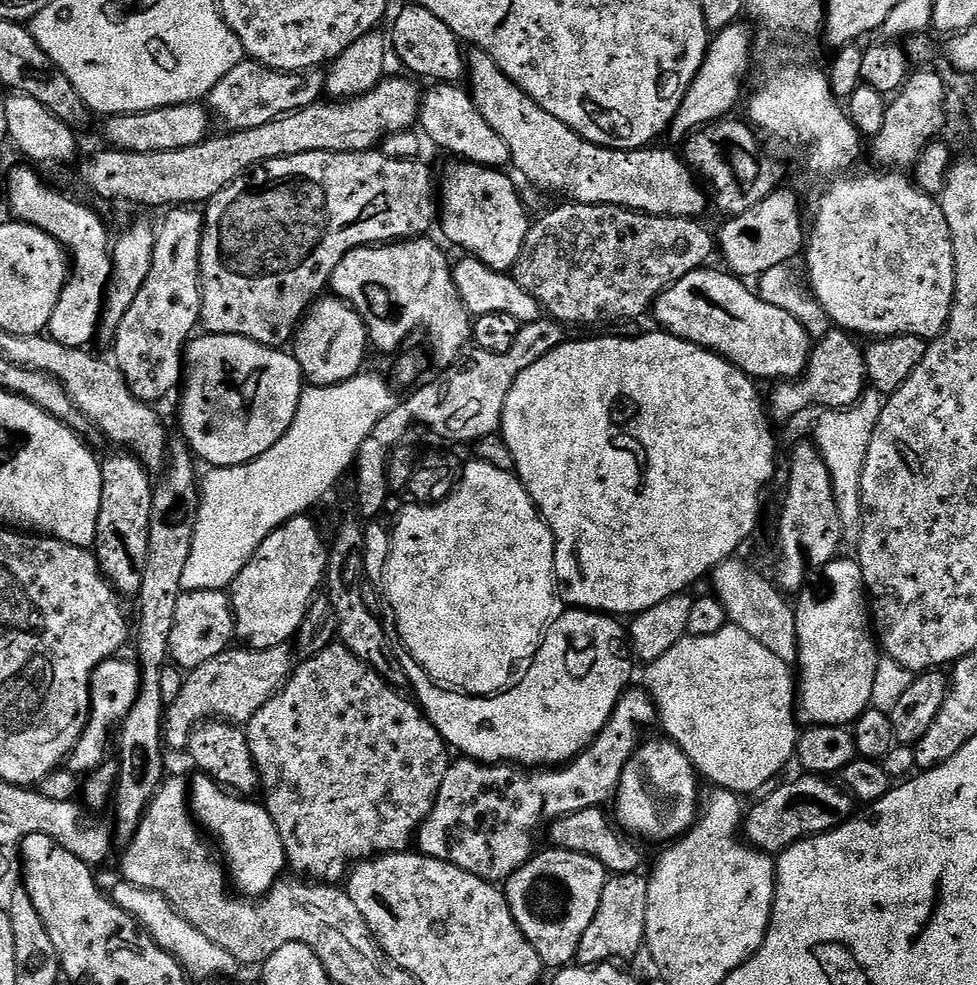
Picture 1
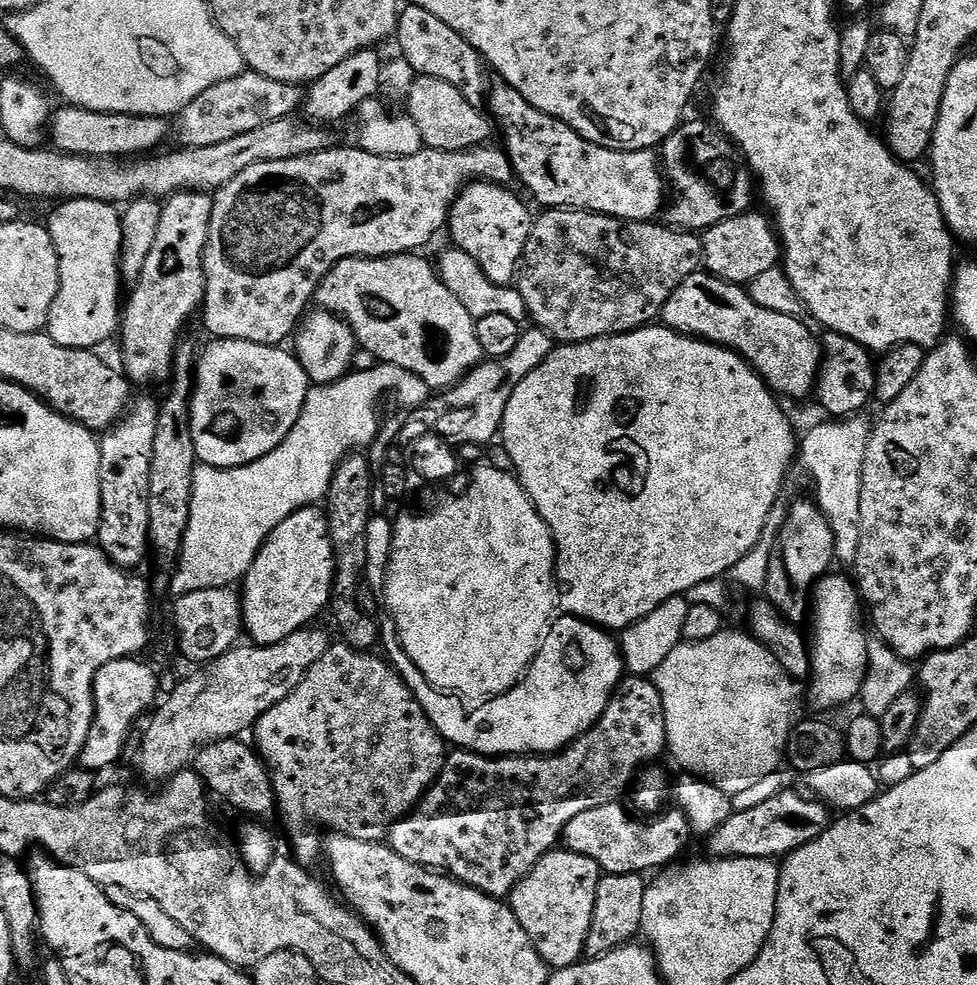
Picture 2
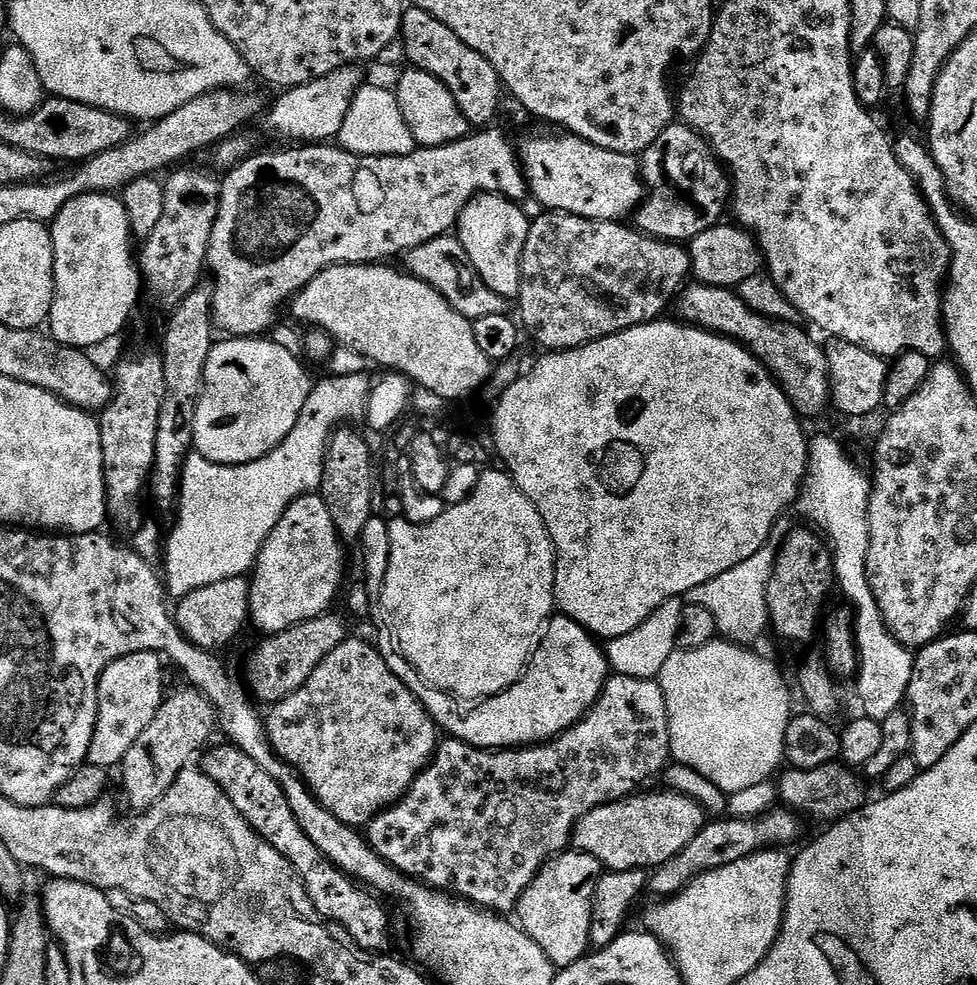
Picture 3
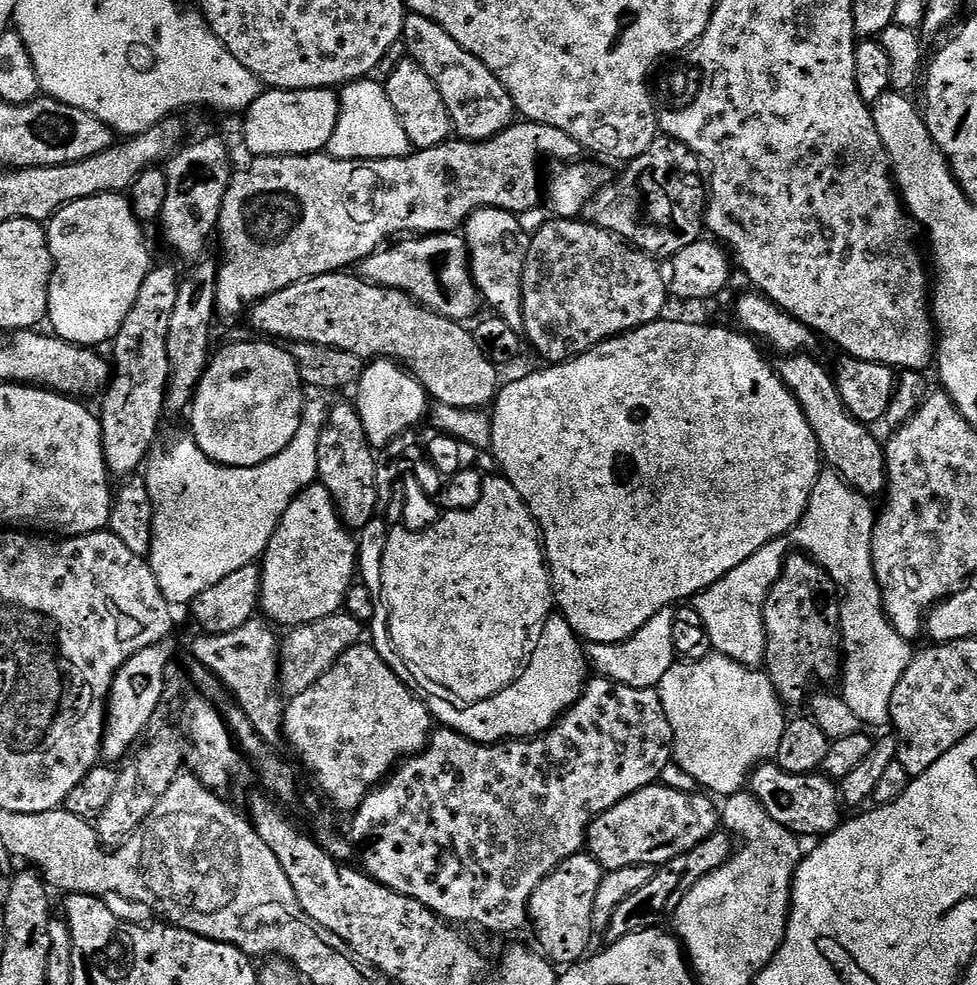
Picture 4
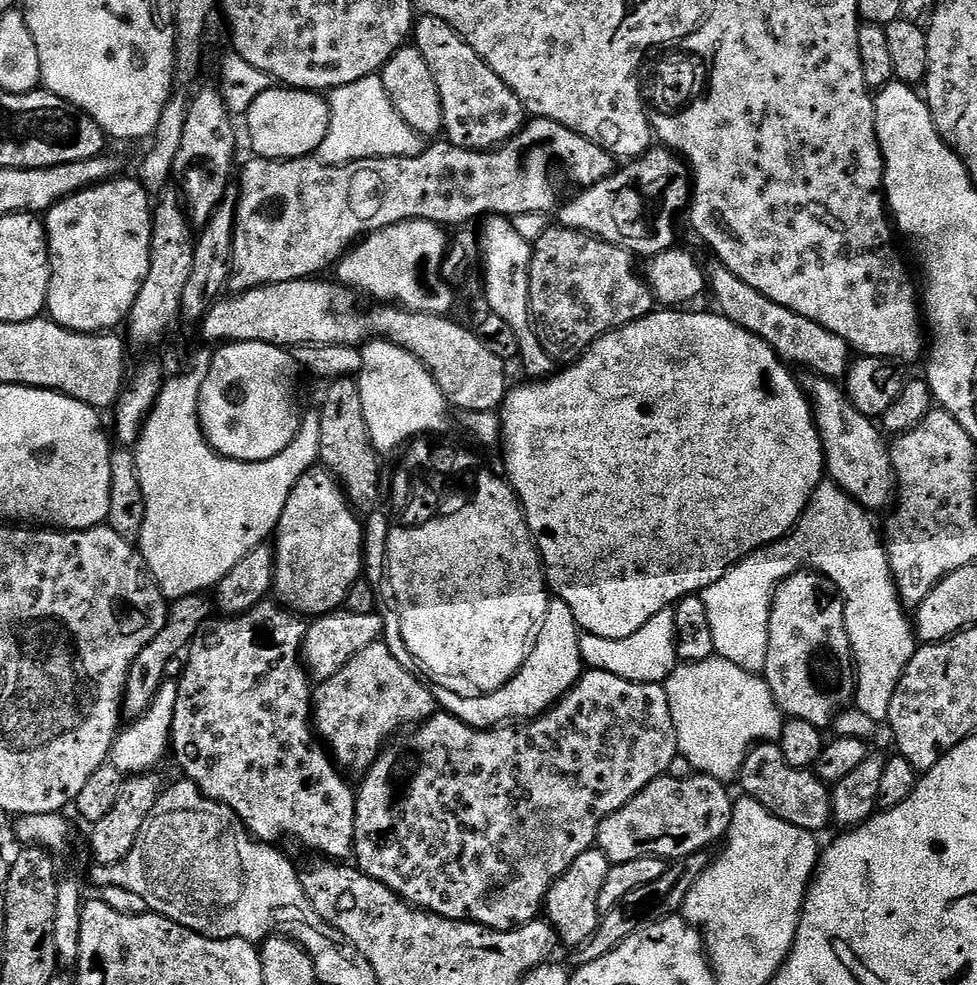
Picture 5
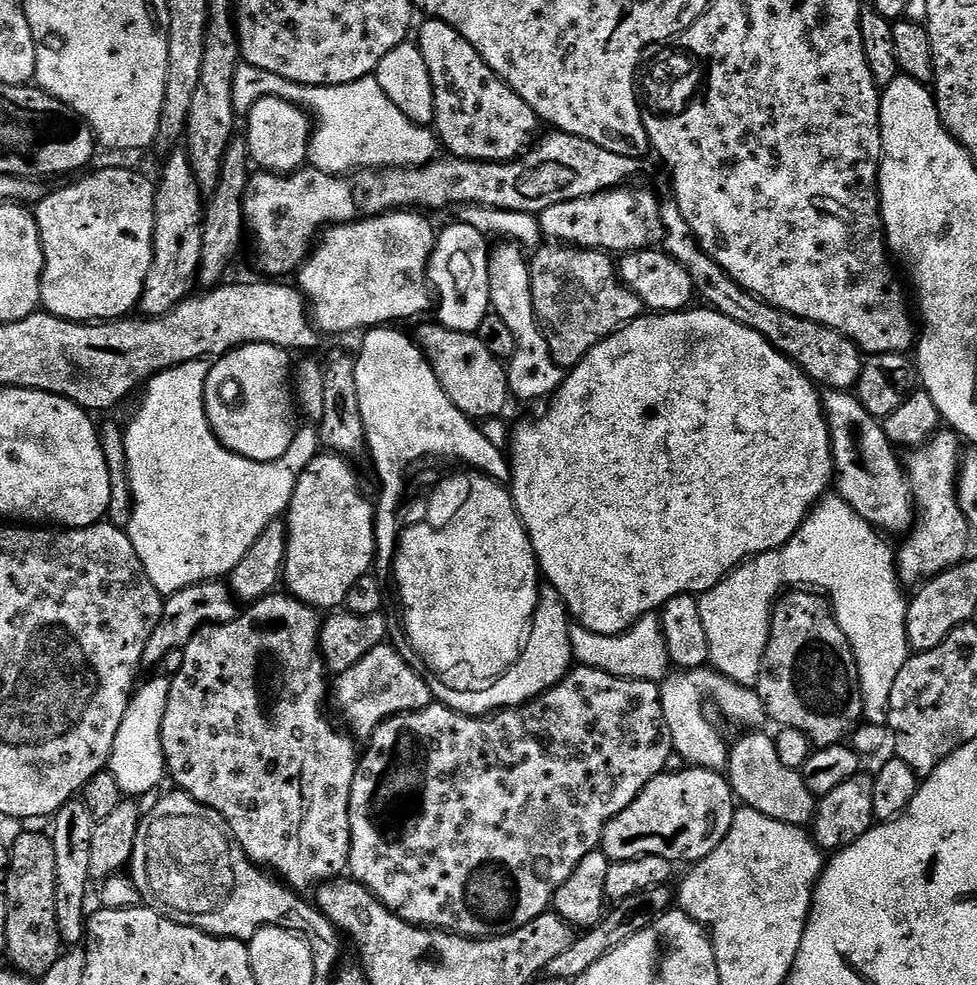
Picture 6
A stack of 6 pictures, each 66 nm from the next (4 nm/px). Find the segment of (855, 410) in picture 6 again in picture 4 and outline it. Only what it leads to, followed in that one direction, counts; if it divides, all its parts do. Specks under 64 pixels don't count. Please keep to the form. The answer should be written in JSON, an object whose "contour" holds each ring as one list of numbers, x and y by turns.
{"contour":[[812,354,785,355,781,359,784,361,778,364,780,379,792,391,798,406,816,431,820,454,827,465,839,473,852,488,857,488,863,496,879,497,885,491,888,482,888,471,884,461,885,445,876,441,873,429,869,425,857,420,855,416,849,416,848,409,844,407,838,394,833,373,829,369,827,372,816,358]]}

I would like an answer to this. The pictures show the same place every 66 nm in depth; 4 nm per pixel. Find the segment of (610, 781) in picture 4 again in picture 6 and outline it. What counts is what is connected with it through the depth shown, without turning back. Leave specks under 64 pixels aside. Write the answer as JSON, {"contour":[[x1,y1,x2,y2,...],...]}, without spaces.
{"contour":[[576,666,561,677,560,681,554,687,536,696,529,704,520,704,517,708,505,708,499,712,491,714,479,714,476,716,467,716,463,712,456,712,448,707,444,702,433,702,427,704,425,708,414,710,413,712,403,712,397,716,392,716,372,731,372,735,367,737,366,744,368,749,363,749,356,765,356,777,354,786,350,790,350,834,352,835,352,852,348,856,347,871,351,879,358,881,362,886,369,890,381,900,391,912,400,916,406,922,418,924,426,928,439,928,445,932,455,932,457,936,471,936,473,938,487,938,490,936,503,936,506,932,515,932,516,929,534,922,543,912,549,911,552,899,556,896,556,891,574,874,578,862,586,858,586,854,597,851,600,847,600,840,604,837,604,827,607,826,616,815,630,802,634,802,636,795,641,792,655,776,661,775,667,769,668,758,673,755,674,749,672,741,668,735,668,730,664,726,664,715,662,714,662,702,660,701,660,684,650,680,627,680,618,678,614,674,606,674,597,668,585,668]]}

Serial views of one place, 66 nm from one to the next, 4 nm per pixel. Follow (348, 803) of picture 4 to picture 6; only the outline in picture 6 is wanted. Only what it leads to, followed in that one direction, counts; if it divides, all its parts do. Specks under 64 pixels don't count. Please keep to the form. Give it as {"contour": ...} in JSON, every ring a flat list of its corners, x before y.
{"contour":[[385,642,374,646,370,654,358,658,350,670,339,673,331,681,330,700,336,703,344,719,343,727,353,737,367,738,382,721,403,712,425,708,427,704,433,703,434,697,430,686,426,686,423,678,413,670,409,657,399,647]]}

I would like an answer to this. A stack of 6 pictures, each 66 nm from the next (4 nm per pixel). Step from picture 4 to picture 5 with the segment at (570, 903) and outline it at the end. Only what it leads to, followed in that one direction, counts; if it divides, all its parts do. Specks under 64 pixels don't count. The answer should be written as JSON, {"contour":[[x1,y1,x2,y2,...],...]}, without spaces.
{"contour":[[593,846,587,852,578,854,572,865,552,883,546,897,546,919,556,931,561,945,568,944,567,947,573,949,585,944,600,925,602,913,598,906,598,894,602,894,602,882,606,882,609,867,606,854]]}

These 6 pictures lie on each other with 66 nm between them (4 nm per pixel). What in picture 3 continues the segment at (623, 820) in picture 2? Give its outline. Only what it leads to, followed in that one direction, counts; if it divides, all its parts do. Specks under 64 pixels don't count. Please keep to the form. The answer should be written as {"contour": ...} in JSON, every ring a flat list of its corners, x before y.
{"contour":[[663,790,664,792,648,792,645,796,633,794,626,800,616,800,606,806,598,806,590,810,590,814,583,816,576,824,572,832,571,847,578,852,585,852,594,858,610,872,622,870,634,870,642,868,655,870,661,864,665,864,674,854,681,852,702,831,706,823,704,807,694,802,689,796,675,790]]}

